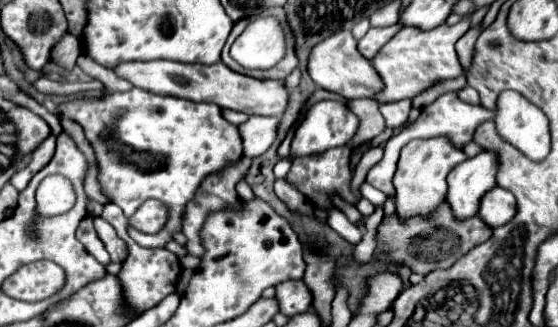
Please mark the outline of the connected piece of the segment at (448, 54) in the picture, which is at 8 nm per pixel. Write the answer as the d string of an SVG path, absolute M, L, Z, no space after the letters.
M463 18L461 22L447 26L441 24L431 30L415 30L415 28L403 28L399 30L373 58L371 64L377 70L383 88L373 96L379 104L383 102L395 102L403 98L415 98L419 92L429 88L435 80L441 78L457 78L463 74L461 64L457 60L455 42L469 30L469 18Z

